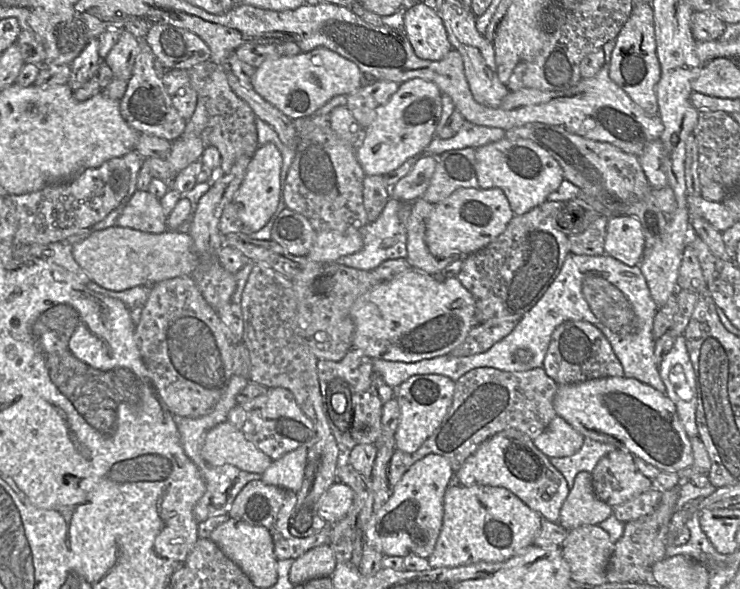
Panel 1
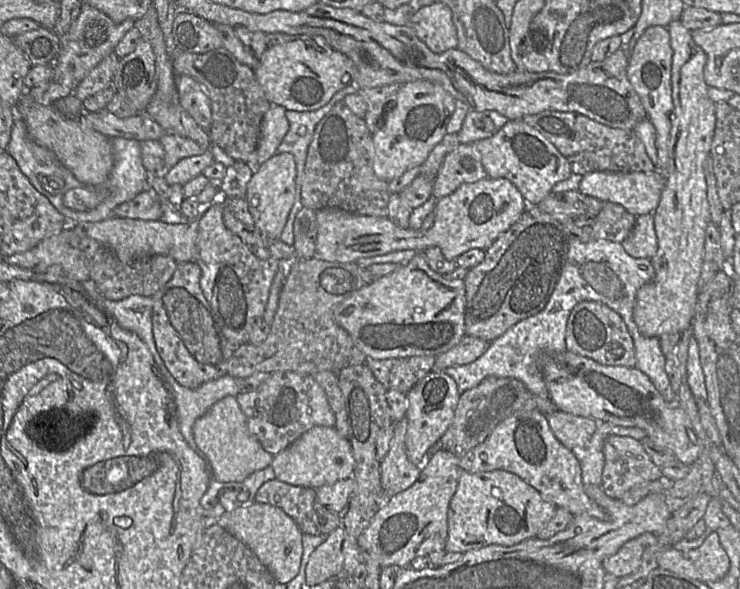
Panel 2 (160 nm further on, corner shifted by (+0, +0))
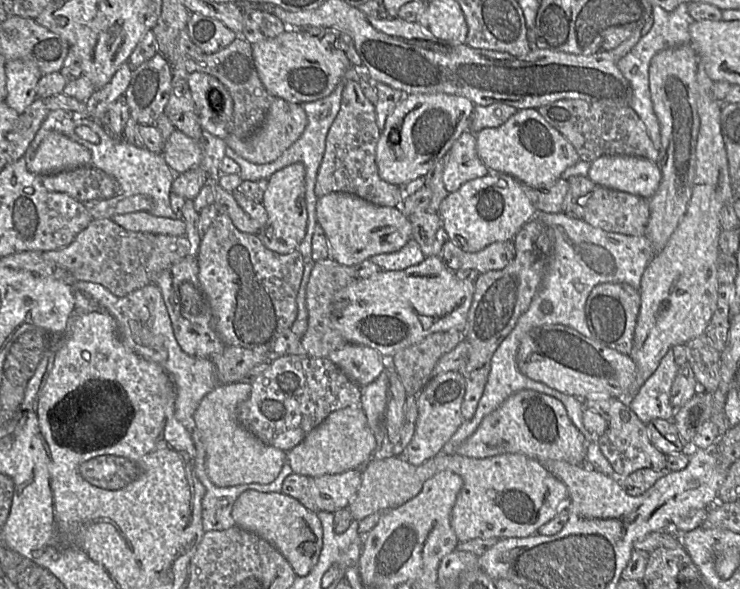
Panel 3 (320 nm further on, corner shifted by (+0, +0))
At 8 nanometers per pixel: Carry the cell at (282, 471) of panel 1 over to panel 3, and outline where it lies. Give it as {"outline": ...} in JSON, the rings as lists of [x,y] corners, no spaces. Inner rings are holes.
{"outline":[[[355,405],[331,413],[298,445],[286,452],[286,463],[294,474],[315,478],[362,469],[373,458],[375,449],[376,438],[368,425],[365,412],[360,405]]]}

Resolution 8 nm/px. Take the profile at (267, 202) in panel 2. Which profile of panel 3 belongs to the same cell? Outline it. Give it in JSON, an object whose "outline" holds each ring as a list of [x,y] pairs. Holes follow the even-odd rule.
{"outline":[[[297,162],[276,171],[268,179],[262,204],[268,213],[266,224],[258,233],[263,245],[279,254],[297,250],[305,237],[308,218],[305,201],[305,166]]]}

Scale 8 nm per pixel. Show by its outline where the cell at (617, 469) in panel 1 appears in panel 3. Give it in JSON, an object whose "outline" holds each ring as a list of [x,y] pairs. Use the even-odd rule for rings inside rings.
{"outline":[[[611,397],[604,400],[585,400],[584,407],[591,409],[605,419],[606,430],[597,439],[599,449],[610,463],[615,477],[621,479],[642,468],[654,471],[666,469],[666,455],[659,451],[650,441],[647,424],[622,400]]]}

